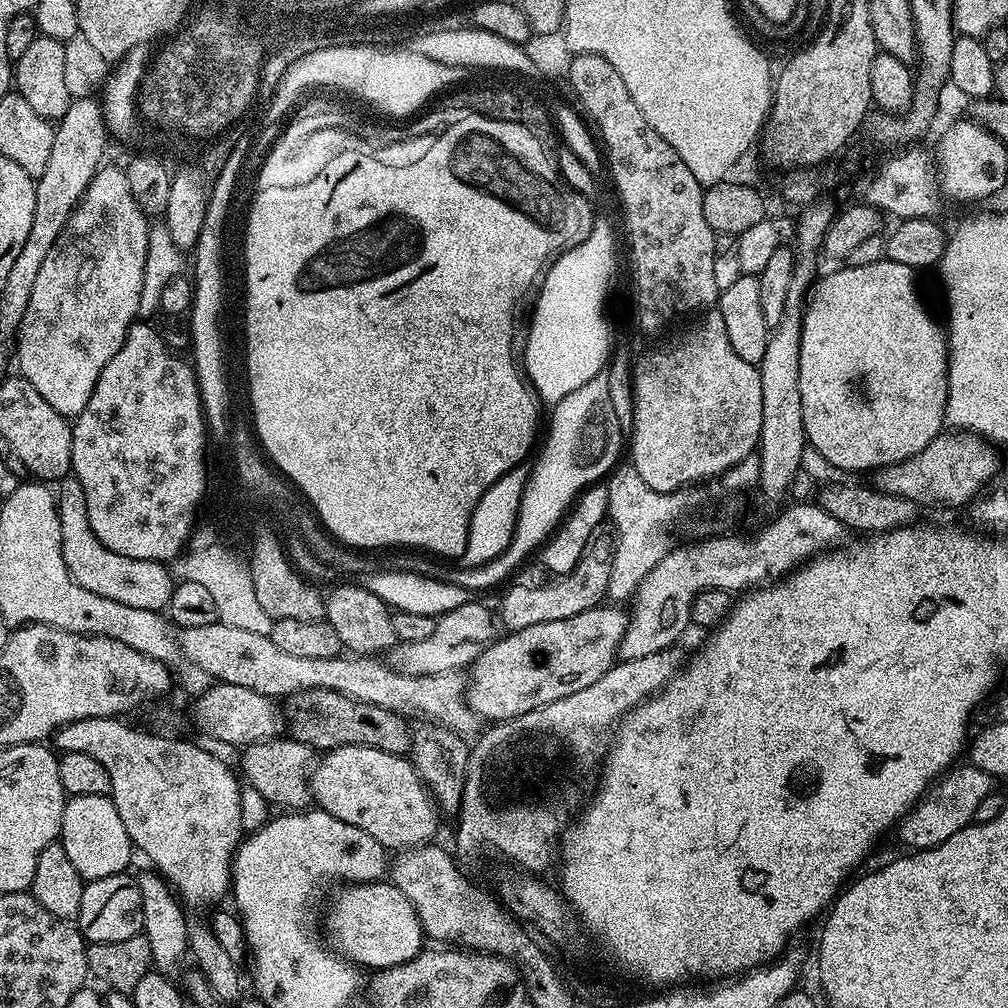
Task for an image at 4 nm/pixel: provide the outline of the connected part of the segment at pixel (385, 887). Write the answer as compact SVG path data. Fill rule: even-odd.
M356 882L351 886L344 886L340 893L336 896L336 901L328 908L328 936L327 939L334 945L335 951L343 954L347 959L351 960L353 964L357 966L363 966L370 968L369 970L377 970L381 968L388 968L398 966L400 963L410 962L416 955L418 955L426 944L426 937L424 934L424 928L420 925L420 919L418 914L414 910L414 906L410 902L410 898L406 898L406 894L402 894L402 890L398 890L395 884L391 882Z

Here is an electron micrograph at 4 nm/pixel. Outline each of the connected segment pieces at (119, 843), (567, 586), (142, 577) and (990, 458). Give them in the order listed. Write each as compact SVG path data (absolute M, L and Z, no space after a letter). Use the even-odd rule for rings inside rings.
M111 795L71 797L64 805L58 843L66 850L74 870L78 870L86 882L127 873L128 863L134 857L132 839L130 834L126 834L126 826L122 826L122 818L118 818Z
M608 522L599 524L594 534L590 534L586 550L582 550L582 558L578 558L578 566L574 566L568 576L549 579L549 584L536 584L533 588L524 584L514 585L500 600L499 623L503 627L505 624L508 632L517 632L526 626L538 626L538 622L558 622L558 618L574 618L574 614L601 607L608 595L615 549L615 528Z
M71 474L66 475L55 485L54 493L58 520L61 522L62 561L66 564L70 578L83 589L122 602L125 606L159 609L162 600L159 600L160 580L152 569L155 567L147 560L126 558L110 550L98 539L90 526L82 482L78 482Z
M944 430L918 454L875 473L875 487L886 494L913 500L918 506L941 504L944 508L971 505L993 483L1000 468L1000 456L989 441L973 432Z

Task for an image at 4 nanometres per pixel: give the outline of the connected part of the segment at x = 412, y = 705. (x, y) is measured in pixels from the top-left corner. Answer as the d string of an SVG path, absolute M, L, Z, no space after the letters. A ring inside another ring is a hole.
M219 622L210 626L190 626L179 629L178 641L181 657L189 664L201 667L213 681L246 686L246 690L254 690L269 698L277 698L276 696L287 698L295 692L325 688L334 690L338 694L346 694L358 702L370 702L374 706L382 706L405 718L411 718L412 715L421 716L421 721L440 725L461 734L469 734L468 732L474 731L476 724L478 725L478 717L468 704L465 677L460 672L411 676L405 672L399 672L383 659L373 658L368 654L341 654L334 658L298 658L295 654L286 654L286 650L278 650L278 646L274 646L271 635L262 635Z

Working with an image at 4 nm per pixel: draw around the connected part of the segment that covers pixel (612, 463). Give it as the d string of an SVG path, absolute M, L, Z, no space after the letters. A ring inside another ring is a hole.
M604 374L590 378L586 386L578 386L574 394L566 394L551 412L552 425L548 428L540 457L531 465L512 540L500 556L488 563L477 568L460 566L460 580L468 580L468 589L474 584L482 585L484 590L491 589L492 584L498 583L507 572L514 571L532 551L533 555L560 527L576 497L585 488L607 477L621 459L620 443L625 443L626 436L620 432Z

